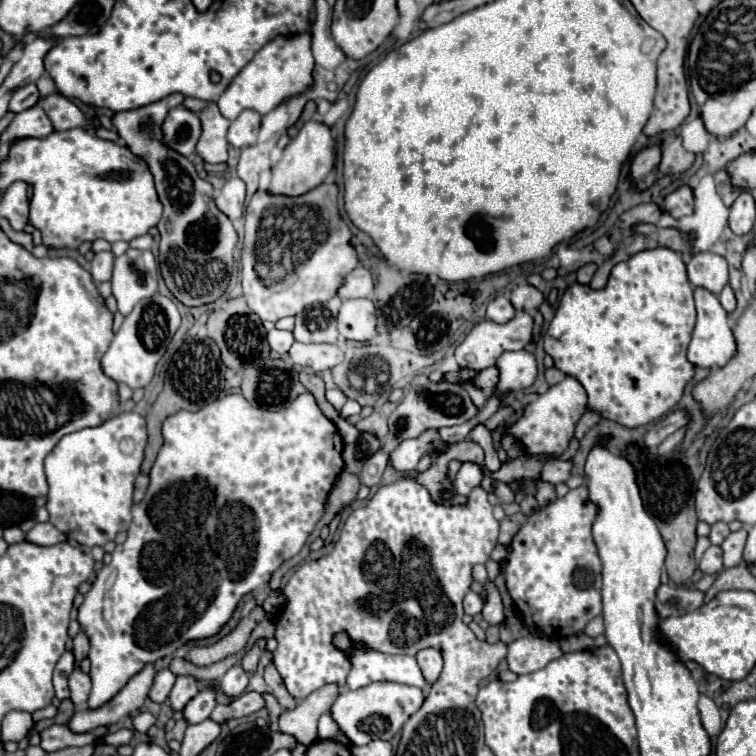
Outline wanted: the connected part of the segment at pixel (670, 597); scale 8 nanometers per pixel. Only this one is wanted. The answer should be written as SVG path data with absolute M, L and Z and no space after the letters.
M662 584L656 592L656 614L658 614L658 618L684 616L684 614L700 608L702 602L704 602L704 594L698 590Z

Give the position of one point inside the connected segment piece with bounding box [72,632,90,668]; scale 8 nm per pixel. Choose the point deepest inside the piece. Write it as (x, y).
(80, 648)

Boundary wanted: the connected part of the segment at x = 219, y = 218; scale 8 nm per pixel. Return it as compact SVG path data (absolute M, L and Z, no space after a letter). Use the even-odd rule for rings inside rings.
M170 94L158 102L142 108L116 112L112 116L112 126L118 136L126 142L128 150L146 162L154 176L154 186L158 198L164 206L164 214L158 222L160 232L160 270L168 290L184 306L202 306L218 300L230 280L232 254L238 242L236 230L228 216L224 216L212 200L212 184L202 180L194 164L180 156L176 150L164 144L162 124L170 108L184 102L182 94Z

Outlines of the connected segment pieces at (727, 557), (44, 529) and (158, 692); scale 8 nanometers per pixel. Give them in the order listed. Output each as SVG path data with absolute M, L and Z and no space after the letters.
M746 530L732 532L724 542L722 542L722 552L724 552L724 568L734 568L736 564L742 562L742 552L746 544Z
M38 522L38 524L26 534L26 540L32 542L32 544L38 544L38 546L52 546L52 544L64 542L66 536L64 536L56 526L52 526L50 522L44 522L44 524Z
M160 670L152 682L152 688L150 688L150 700L156 702L156 704L162 704L168 694L170 694L170 688L174 686L176 682L176 676L170 672L170 670Z

